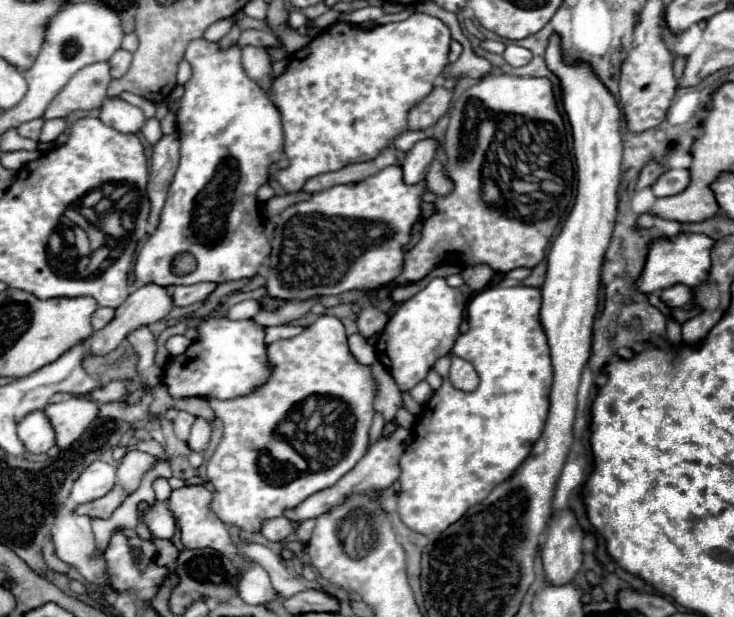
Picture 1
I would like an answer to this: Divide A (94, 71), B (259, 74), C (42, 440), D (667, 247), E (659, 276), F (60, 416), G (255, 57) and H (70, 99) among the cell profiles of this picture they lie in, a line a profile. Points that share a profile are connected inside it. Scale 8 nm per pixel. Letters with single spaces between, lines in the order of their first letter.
A H
B G
C
D E
F

